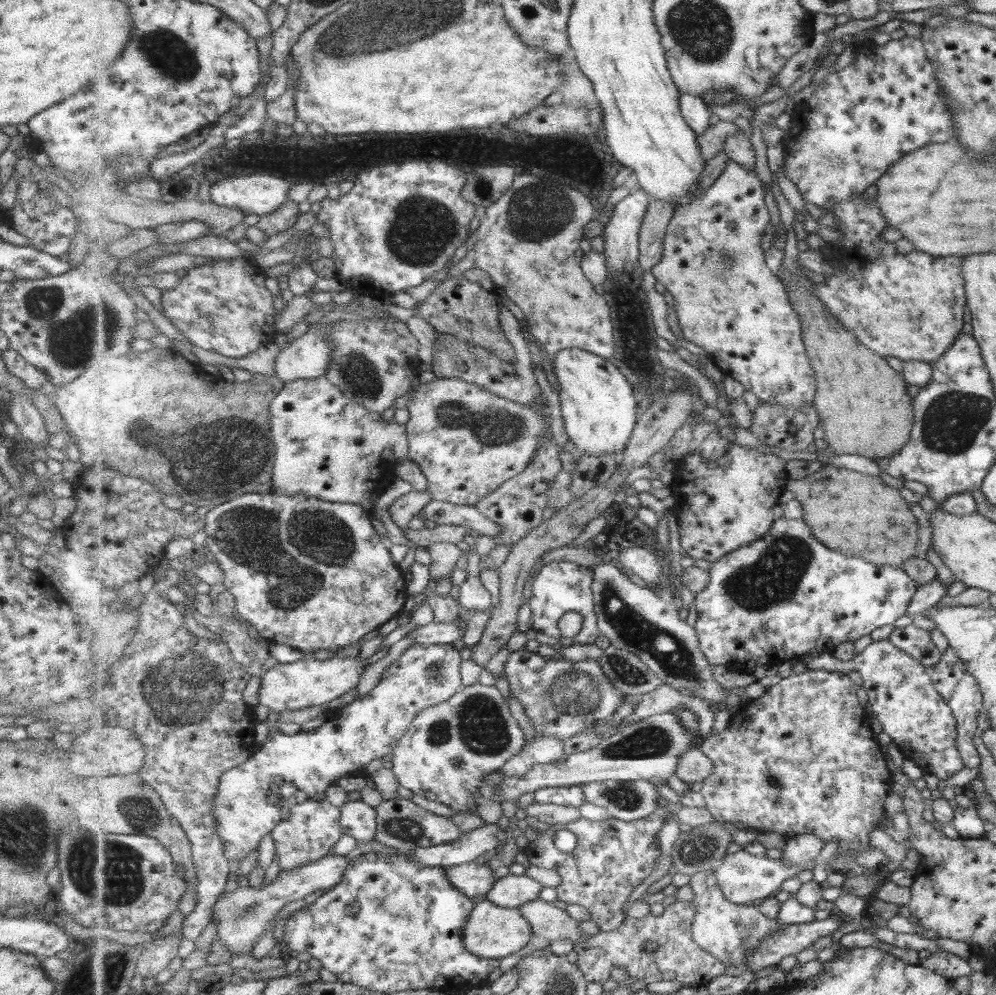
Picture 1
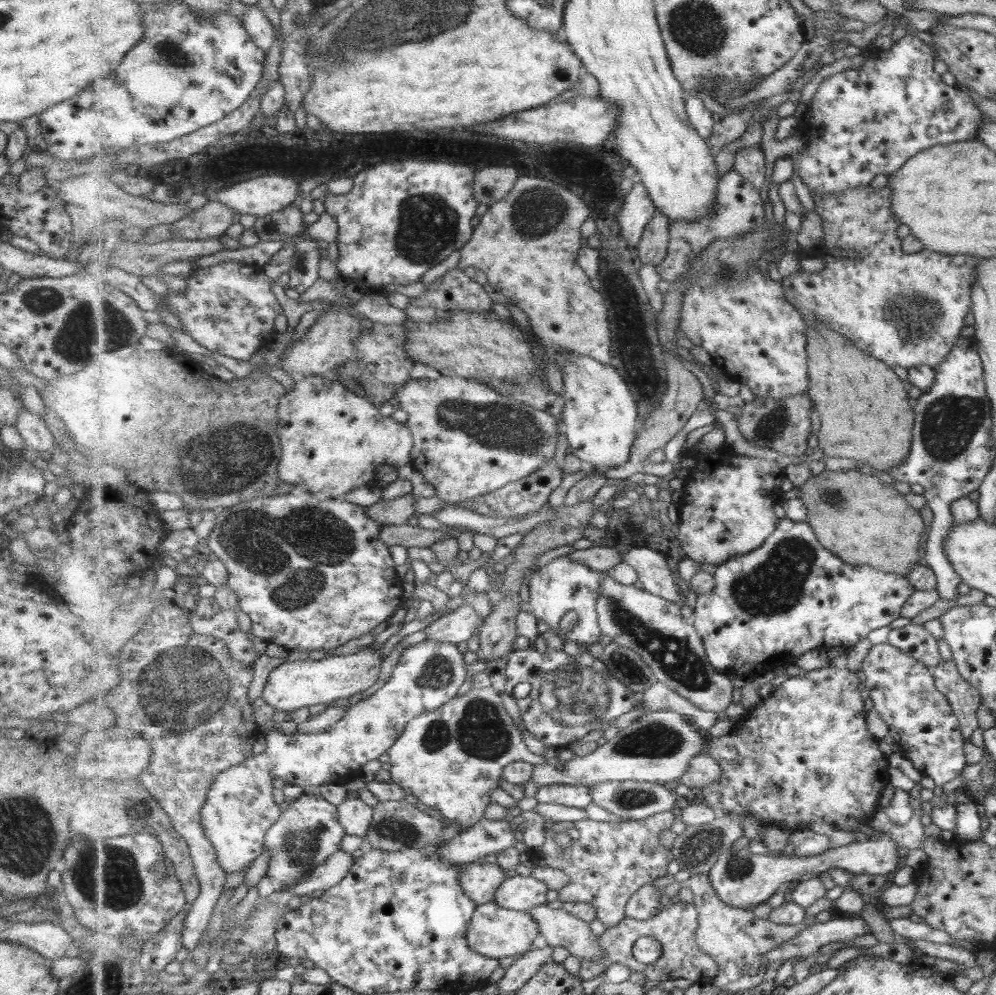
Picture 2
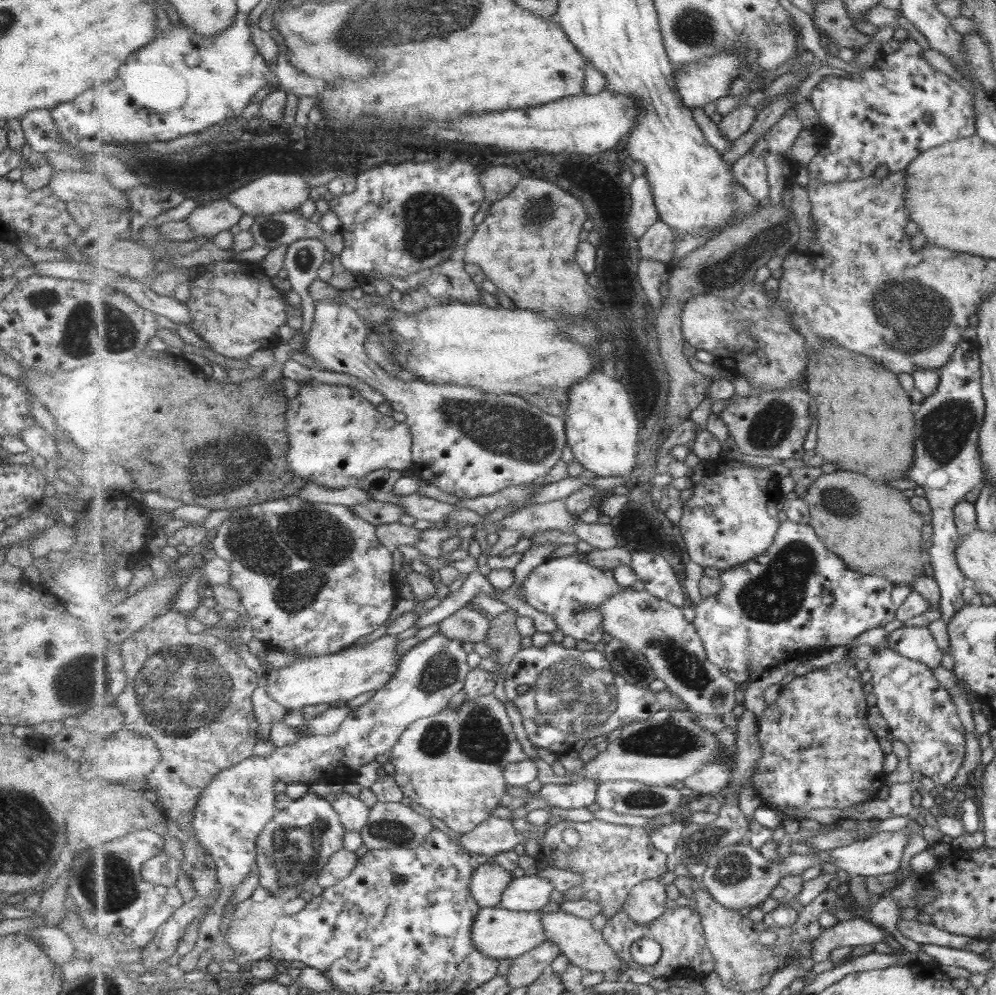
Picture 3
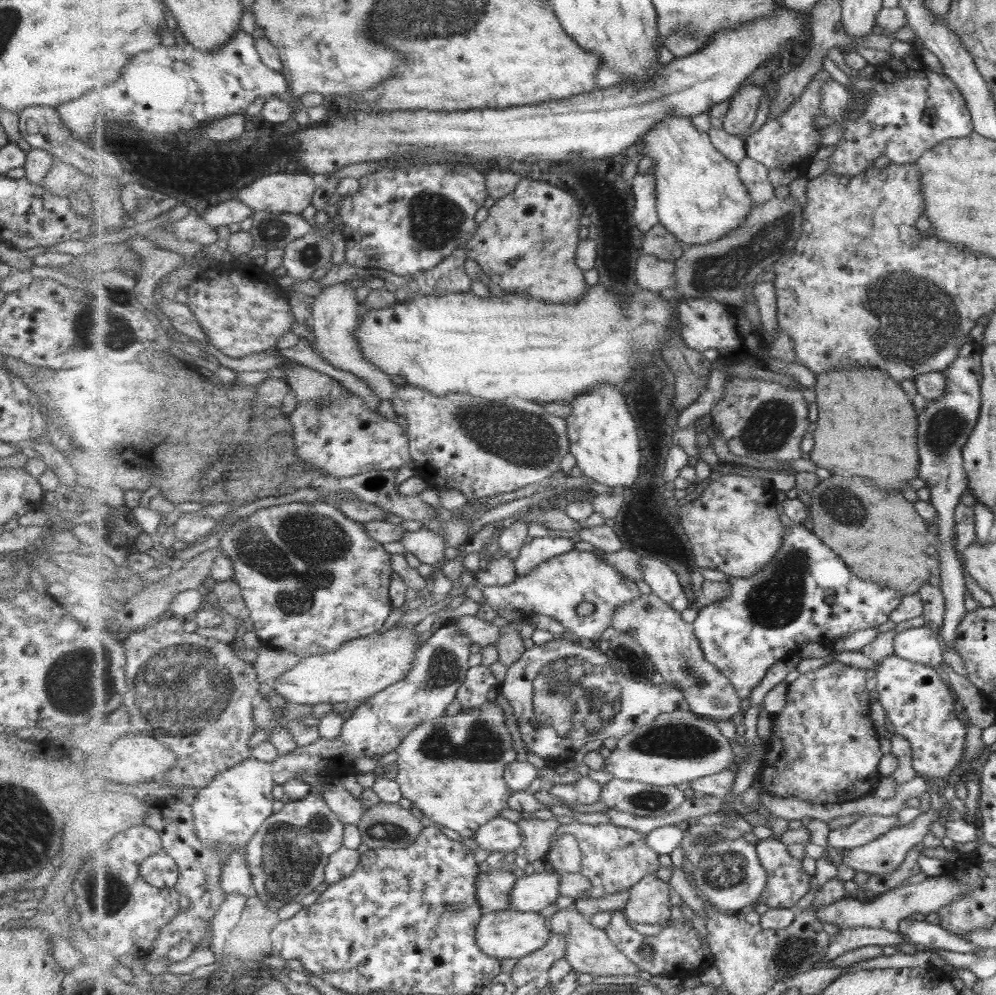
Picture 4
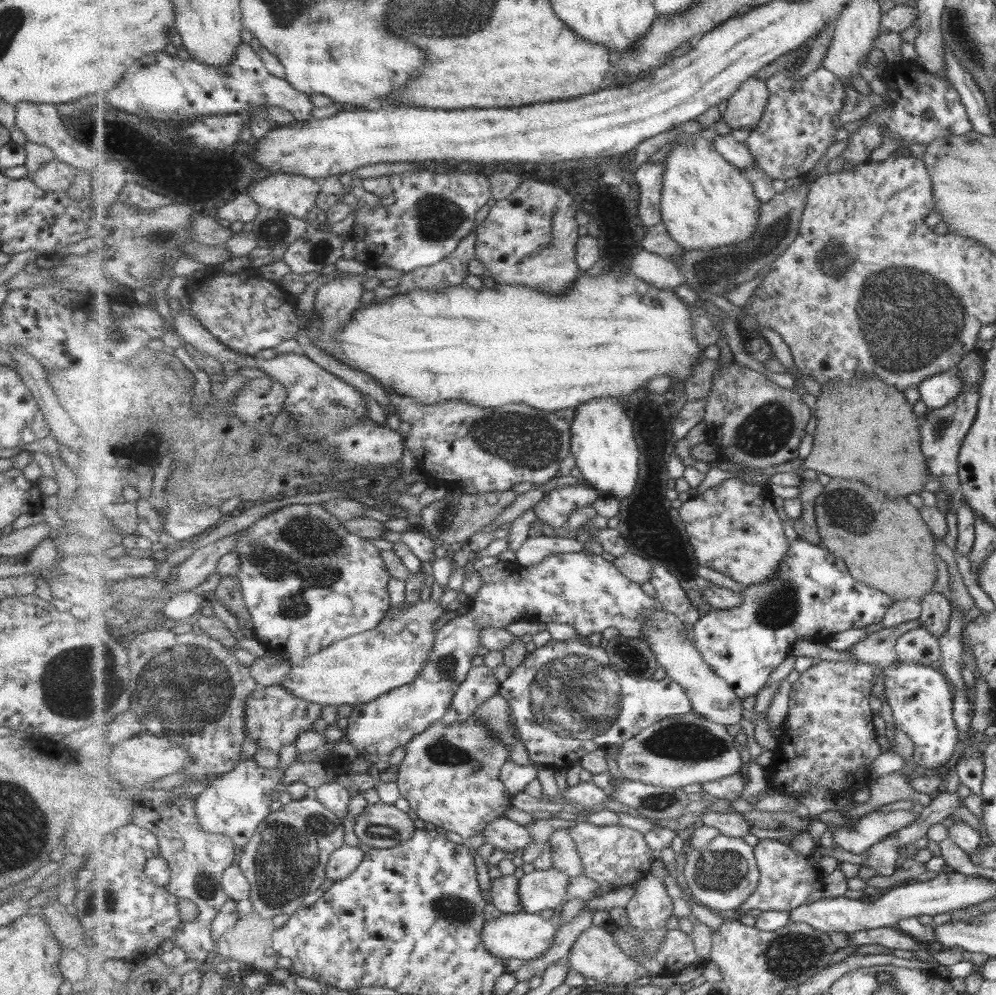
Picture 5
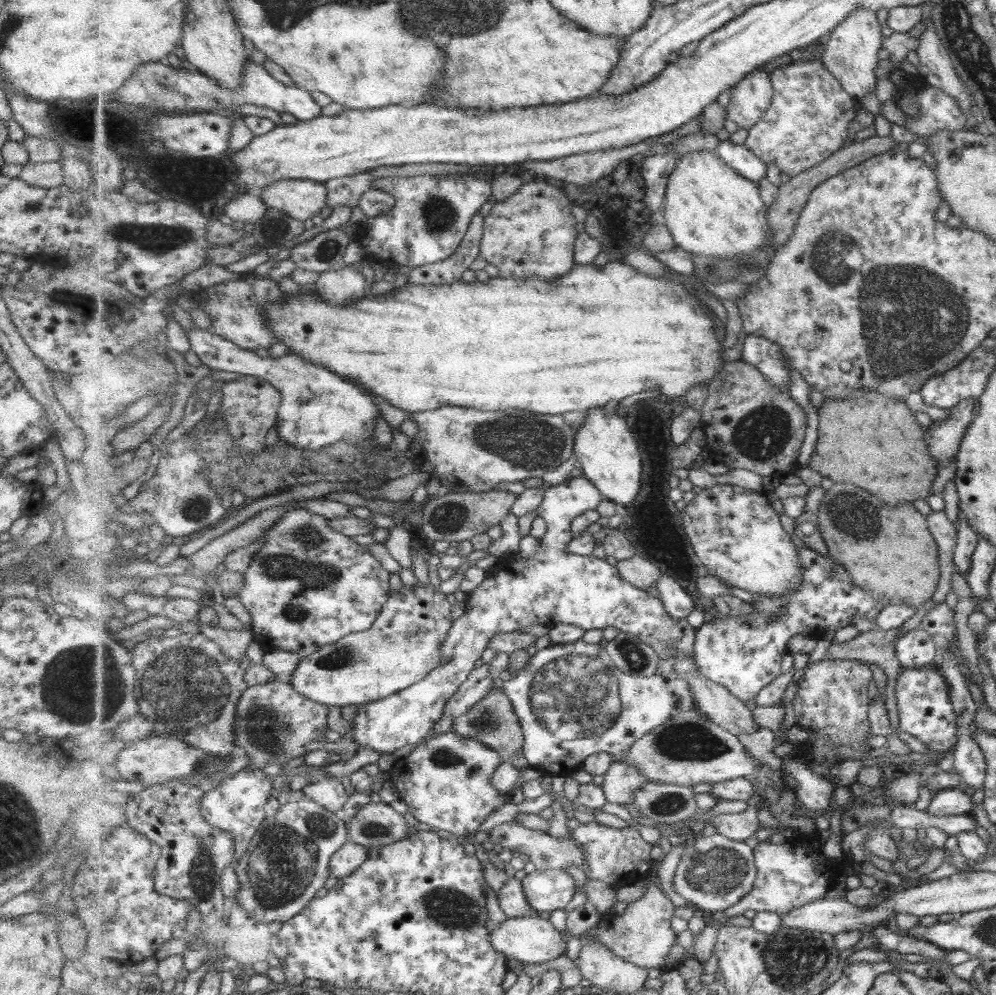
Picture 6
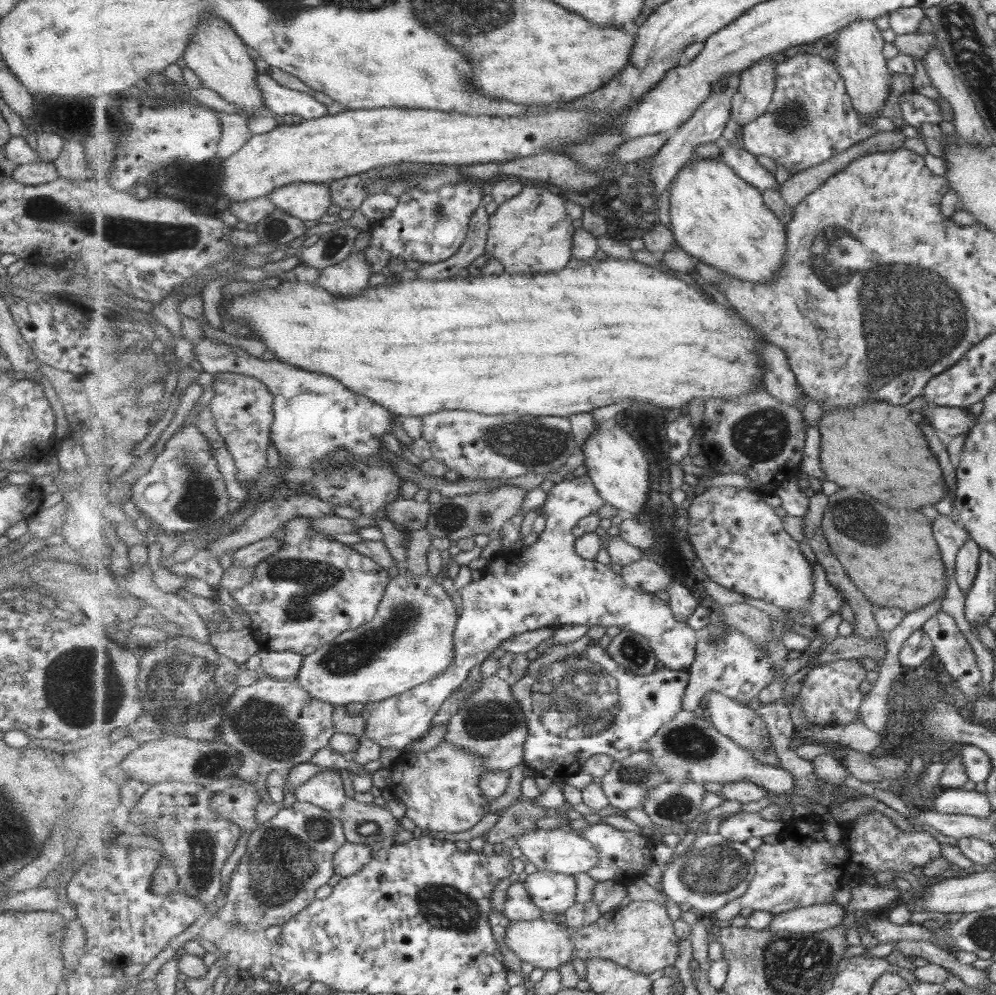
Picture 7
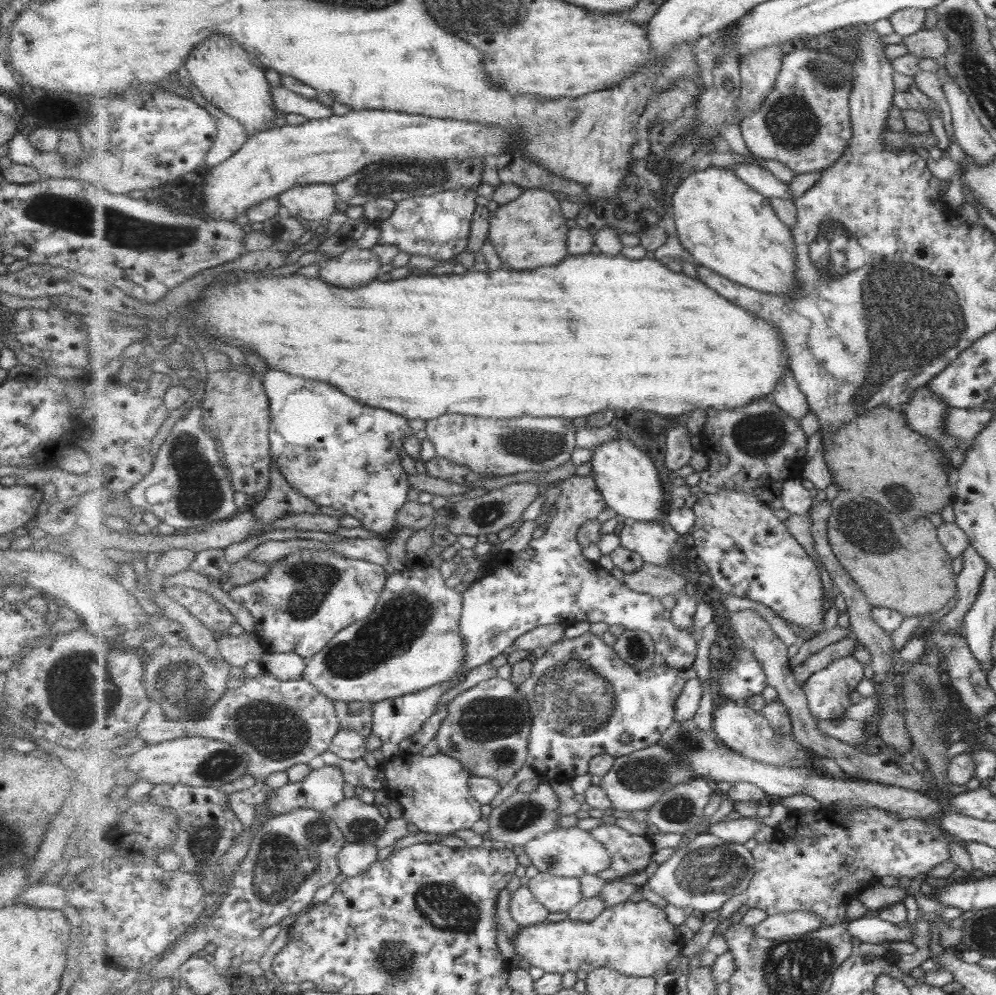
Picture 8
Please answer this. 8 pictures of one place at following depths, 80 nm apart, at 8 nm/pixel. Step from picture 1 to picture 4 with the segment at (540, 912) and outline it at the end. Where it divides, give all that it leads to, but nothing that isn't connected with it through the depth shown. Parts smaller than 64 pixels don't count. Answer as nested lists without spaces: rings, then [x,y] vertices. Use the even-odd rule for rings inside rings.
[[[571,904],[564,909],[559,909],[547,919],[547,922],[553,933],[560,934],[566,938],[566,958],[576,974],[589,973],[594,976],[609,977],[637,974],[639,972],[639,968],[631,963],[631,960],[611,942],[607,931],[593,926],[589,918],[585,914],[581,914],[575,905]]]

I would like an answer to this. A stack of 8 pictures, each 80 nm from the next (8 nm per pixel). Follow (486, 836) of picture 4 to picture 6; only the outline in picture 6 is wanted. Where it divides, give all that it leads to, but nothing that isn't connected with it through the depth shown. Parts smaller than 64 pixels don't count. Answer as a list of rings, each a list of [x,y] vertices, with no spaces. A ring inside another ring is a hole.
[[[514,821],[495,825],[488,834],[489,838],[498,846],[508,848],[512,852],[516,851],[521,855],[529,855],[529,861],[540,870],[557,869],[565,871],[573,864],[578,864],[579,866],[586,864],[586,850],[581,845],[578,845],[578,842],[572,836],[560,839],[547,831],[526,828]]]

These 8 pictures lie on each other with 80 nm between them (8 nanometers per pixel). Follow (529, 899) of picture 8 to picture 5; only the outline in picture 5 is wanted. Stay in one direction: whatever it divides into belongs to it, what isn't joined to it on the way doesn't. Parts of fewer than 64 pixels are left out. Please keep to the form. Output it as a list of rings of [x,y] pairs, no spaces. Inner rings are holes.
[[[502,875],[498,879],[491,880],[490,891],[485,895],[486,900],[491,900],[491,904],[501,913],[517,914],[523,910],[522,902],[520,901],[520,880],[513,875]]]

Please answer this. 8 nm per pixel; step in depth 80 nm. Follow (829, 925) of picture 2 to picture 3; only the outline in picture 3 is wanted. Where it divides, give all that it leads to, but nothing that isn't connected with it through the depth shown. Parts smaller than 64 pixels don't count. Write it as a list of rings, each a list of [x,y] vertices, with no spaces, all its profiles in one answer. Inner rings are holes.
[[[856,917],[824,928],[821,936],[814,940],[810,958],[815,963],[828,963],[830,959],[854,946],[873,945],[879,942],[885,942],[885,929],[865,918]]]

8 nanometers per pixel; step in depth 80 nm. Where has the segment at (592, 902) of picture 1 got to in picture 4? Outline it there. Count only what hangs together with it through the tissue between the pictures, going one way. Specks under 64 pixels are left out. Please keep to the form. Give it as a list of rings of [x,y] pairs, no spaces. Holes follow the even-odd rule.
[[[577,820],[562,824],[552,836],[550,844],[560,839],[565,833],[575,833],[582,850],[582,872],[591,882],[592,887],[584,895],[591,898],[603,898],[608,894],[619,894],[631,890],[644,876],[654,875],[661,866],[661,857],[647,842],[647,834],[633,828],[615,826],[613,823],[588,825]]]

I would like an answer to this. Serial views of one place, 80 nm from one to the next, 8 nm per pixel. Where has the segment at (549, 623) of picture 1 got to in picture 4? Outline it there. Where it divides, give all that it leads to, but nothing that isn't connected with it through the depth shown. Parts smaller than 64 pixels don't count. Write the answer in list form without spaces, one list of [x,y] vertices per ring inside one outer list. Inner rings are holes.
[[[576,551],[555,556],[525,576],[517,575],[515,582],[507,586],[485,585],[482,591],[486,602],[478,610],[479,619],[491,623],[503,609],[545,615],[561,622],[571,637],[587,644],[599,641],[603,632],[613,625],[613,615],[619,607],[642,595],[634,580],[603,562],[601,556]],[[583,602],[591,602],[595,607],[589,616],[577,614],[577,608]]]

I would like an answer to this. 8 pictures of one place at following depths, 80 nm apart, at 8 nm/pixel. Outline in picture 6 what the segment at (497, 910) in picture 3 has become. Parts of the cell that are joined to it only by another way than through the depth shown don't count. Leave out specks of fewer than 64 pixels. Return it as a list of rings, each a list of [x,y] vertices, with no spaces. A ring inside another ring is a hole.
[[[538,914],[521,916],[519,918],[506,918],[497,927],[491,927],[492,943],[499,954],[511,960],[527,964],[545,964],[551,960],[565,955],[565,938],[549,919],[538,917]]]

